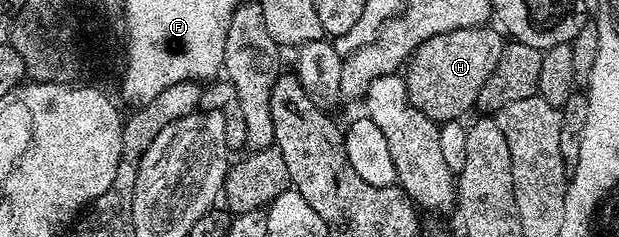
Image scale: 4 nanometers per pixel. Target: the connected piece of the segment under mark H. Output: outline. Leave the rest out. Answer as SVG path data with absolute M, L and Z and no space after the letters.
M490 27L448 30L428 38L414 51L405 65L404 79L408 98L420 114L435 122L458 120L477 105L480 86L496 70L504 47L503 33L497 27Z

